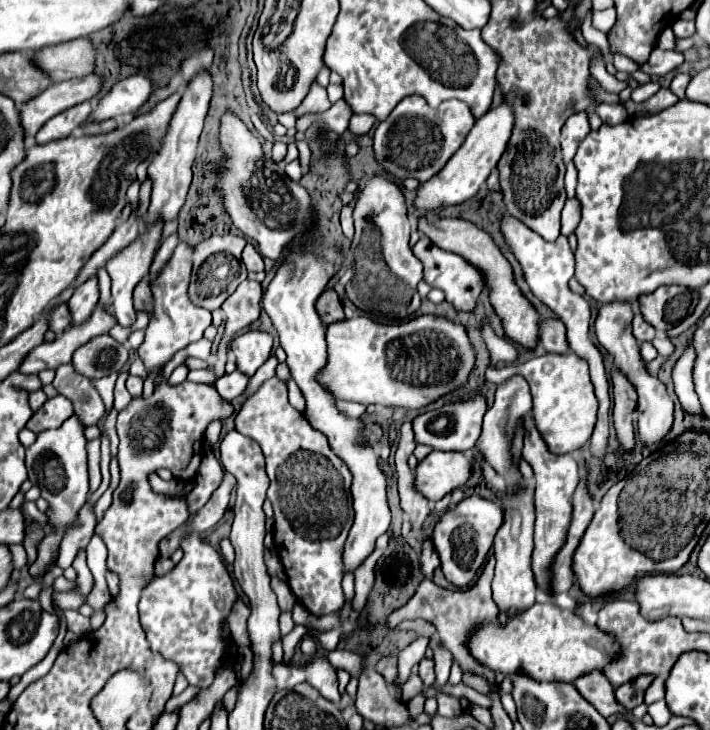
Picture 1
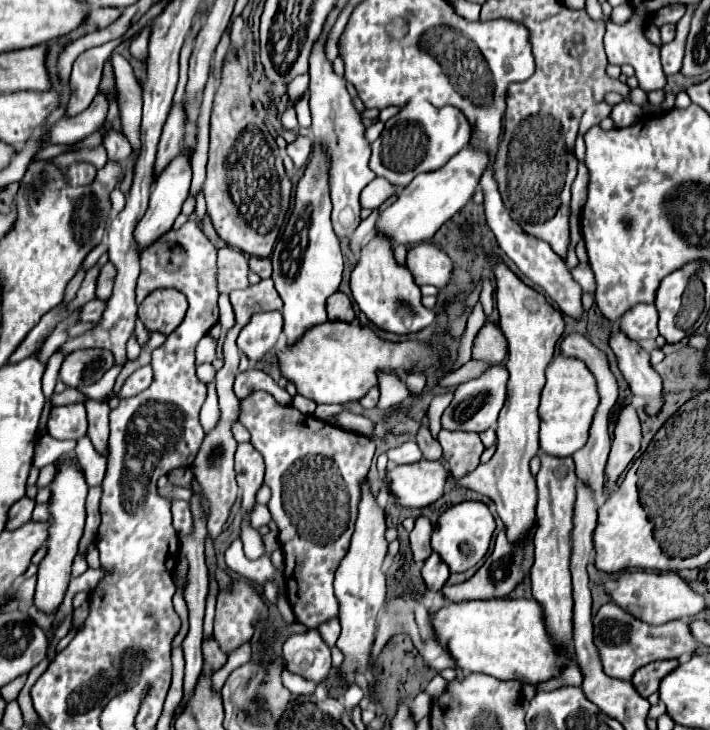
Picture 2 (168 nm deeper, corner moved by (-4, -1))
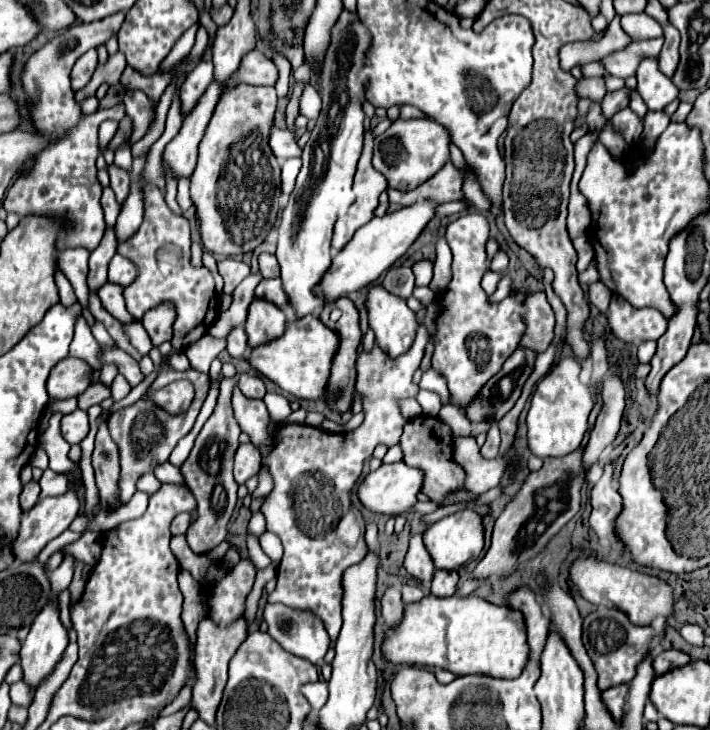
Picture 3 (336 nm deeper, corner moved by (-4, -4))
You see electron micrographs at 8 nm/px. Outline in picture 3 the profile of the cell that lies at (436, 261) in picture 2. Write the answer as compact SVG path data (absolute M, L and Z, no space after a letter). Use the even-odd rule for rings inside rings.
M421 259L413 265L415 271L415 285L429 285L429 281L433 279L433 261L429 259Z

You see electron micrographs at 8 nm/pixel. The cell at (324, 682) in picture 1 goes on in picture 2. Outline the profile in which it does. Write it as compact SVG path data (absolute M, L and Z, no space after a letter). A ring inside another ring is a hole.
M315 628L287 638L283 644L283 656L287 670L315 682L323 682L331 668L329 646Z

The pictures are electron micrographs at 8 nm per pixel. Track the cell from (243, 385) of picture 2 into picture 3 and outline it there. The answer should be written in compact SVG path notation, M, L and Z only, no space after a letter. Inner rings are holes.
M249 373L239 375L239 389L245 397L253 397L253 399L263 399L267 391L263 379L257 375L249 375Z

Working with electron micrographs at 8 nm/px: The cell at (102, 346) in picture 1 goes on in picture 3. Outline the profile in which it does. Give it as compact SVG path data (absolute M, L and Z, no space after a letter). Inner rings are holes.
M67 357L51 369L51 375L47 379L47 393L51 399L69 399L77 397L93 383L91 365L83 359Z

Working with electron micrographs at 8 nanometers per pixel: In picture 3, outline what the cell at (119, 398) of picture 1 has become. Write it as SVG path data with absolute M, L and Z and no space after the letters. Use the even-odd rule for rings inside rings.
M105 283L105 285L97 291L97 295L99 295L99 299L101 299L101 305L103 305L115 319L119 319L123 325L131 325L131 323L135 323L135 319L131 317L131 313L127 313L121 291L123 291L123 287Z

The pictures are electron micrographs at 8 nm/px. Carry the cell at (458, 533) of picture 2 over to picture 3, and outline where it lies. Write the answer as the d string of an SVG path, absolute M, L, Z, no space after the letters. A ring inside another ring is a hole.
M457 511L449 517L443 517L441 521L433 523L425 533L423 541L427 551L431 553L431 559L435 563L435 569L445 569L445 571L459 571L461 567L469 565L475 561L485 545L485 527L483 527L483 517L477 515L475 511Z

